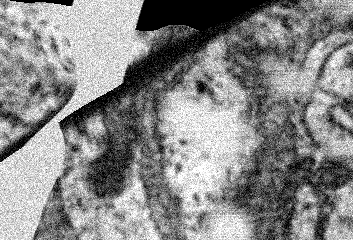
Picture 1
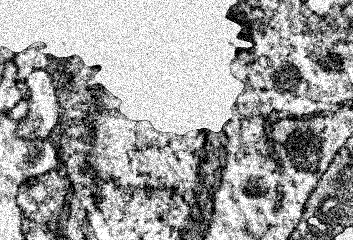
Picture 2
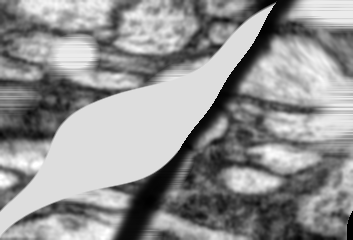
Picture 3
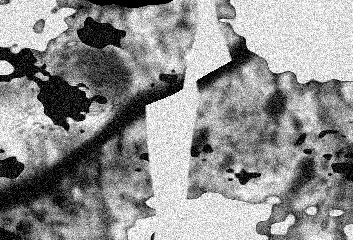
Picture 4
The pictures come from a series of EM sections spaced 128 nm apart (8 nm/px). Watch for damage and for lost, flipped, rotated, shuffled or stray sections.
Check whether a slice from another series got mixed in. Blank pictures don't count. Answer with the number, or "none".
3

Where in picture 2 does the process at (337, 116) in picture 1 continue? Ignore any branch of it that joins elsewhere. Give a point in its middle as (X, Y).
(21, 110)

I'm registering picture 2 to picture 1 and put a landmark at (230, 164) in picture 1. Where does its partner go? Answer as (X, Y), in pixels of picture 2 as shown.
(131, 158)

